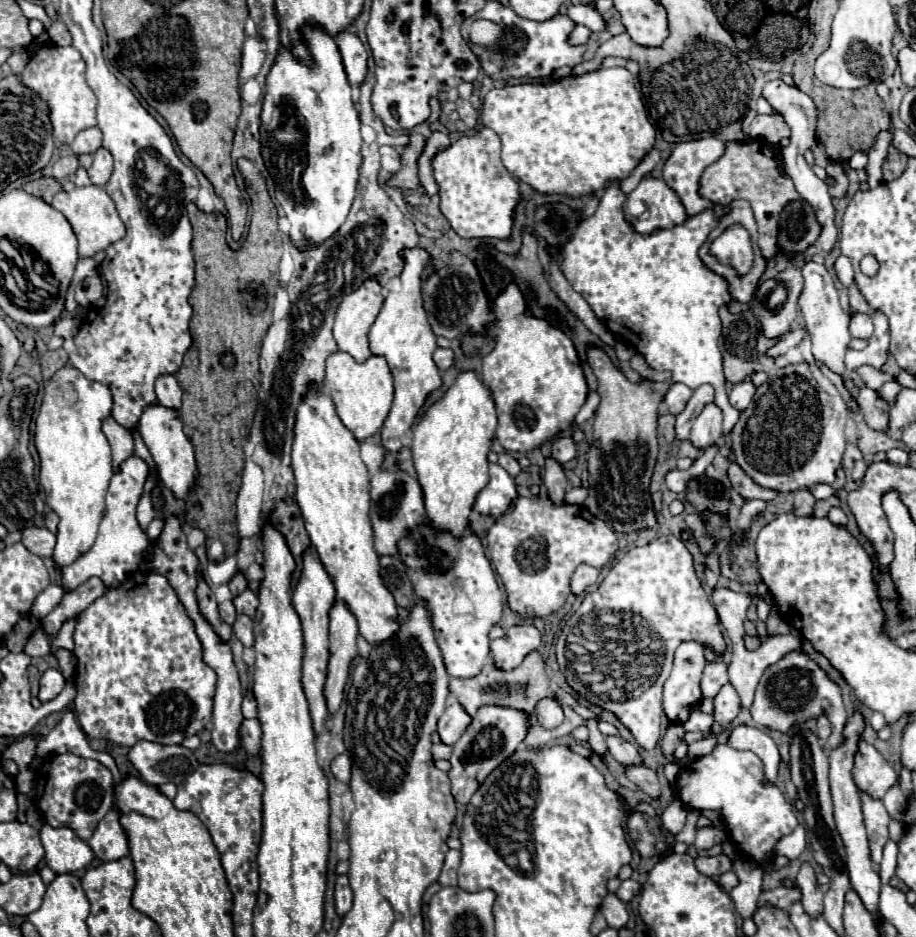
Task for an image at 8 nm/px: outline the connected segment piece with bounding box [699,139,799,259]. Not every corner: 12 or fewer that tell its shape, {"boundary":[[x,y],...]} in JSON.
{"boundary":[[725,143],[699,181],[715,203],[751,203],[765,259],[779,217],[799,195],[777,151]]}

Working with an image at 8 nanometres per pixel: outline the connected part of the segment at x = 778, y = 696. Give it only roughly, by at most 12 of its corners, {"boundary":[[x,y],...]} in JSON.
{"boundary":[[801,649],[767,667],[749,711],[787,733],[825,715],[833,745],[849,713]]}

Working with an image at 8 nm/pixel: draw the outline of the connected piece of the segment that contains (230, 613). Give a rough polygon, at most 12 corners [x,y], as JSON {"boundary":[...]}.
{"boundary":[[233,601],[219,605],[219,615],[227,625],[235,623],[237,611]]}

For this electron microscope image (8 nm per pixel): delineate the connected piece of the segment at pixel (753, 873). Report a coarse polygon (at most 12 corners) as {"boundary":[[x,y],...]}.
{"boundary":[[737,859],[739,877],[731,899],[741,917],[751,917],[761,895],[763,871],[749,859]]}

